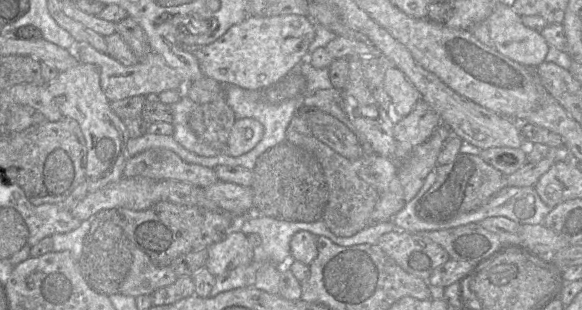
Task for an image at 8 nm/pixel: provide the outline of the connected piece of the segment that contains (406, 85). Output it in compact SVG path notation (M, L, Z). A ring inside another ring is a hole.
M394 65L386 70L383 85L392 99L393 110L388 109L388 115L394 124L408 116L416 104L422 100L419 91Z

